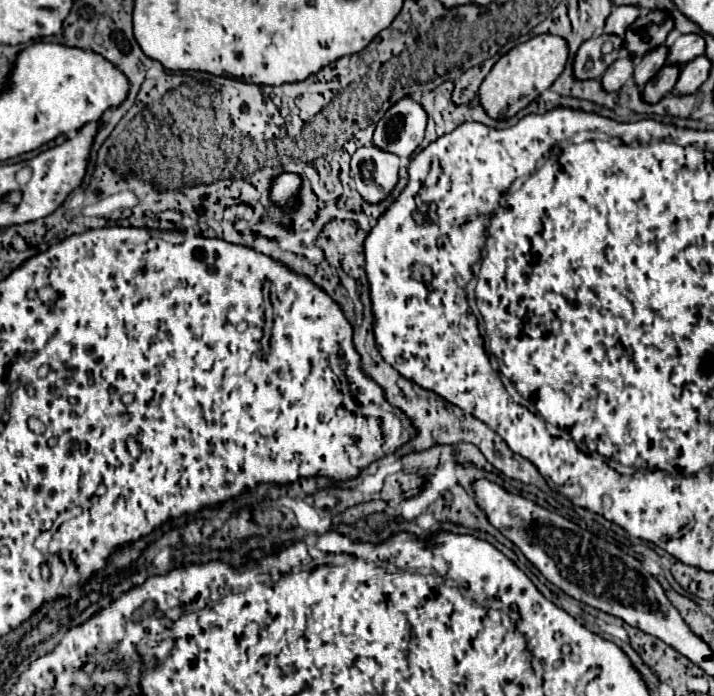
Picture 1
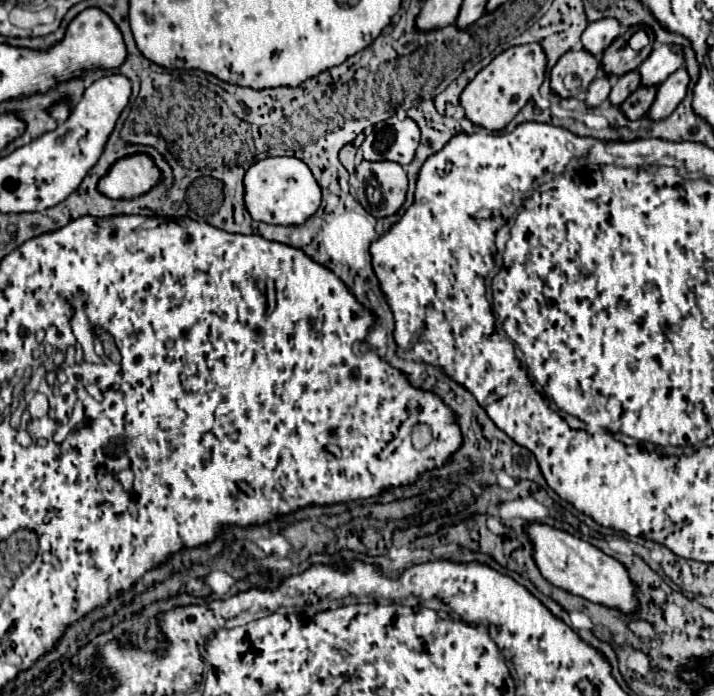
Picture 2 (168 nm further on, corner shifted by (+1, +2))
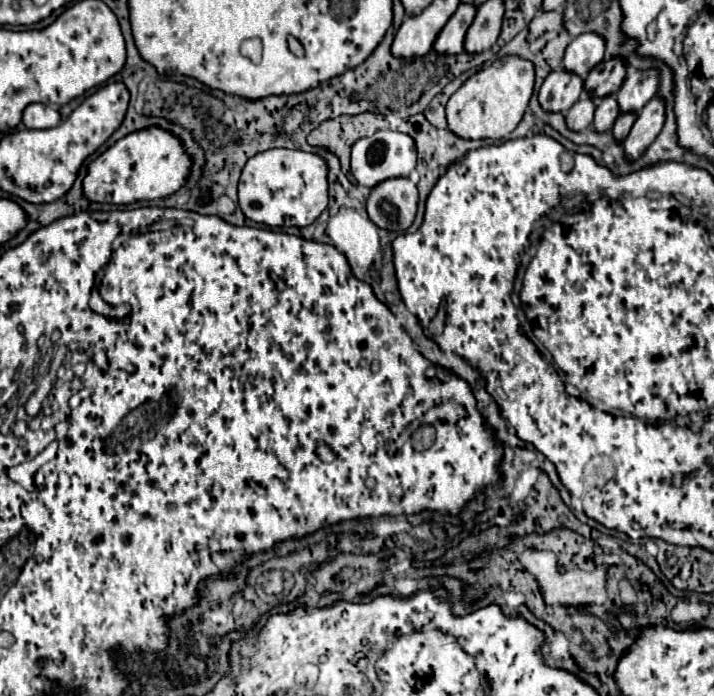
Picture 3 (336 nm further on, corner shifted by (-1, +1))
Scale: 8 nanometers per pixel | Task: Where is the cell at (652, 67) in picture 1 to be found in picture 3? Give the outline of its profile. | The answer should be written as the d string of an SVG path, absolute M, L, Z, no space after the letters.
M607 95L607 97L597 99L597 111L595 111L595 119L593 119L595 129L599 129L599 131L611 129L617 115L619 115L619 103L617 103L615 95Z

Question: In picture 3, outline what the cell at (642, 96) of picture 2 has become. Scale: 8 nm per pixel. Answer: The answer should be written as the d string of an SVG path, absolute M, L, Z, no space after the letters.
M629 111L629 113L621 113L619 117L617 117L617 121L615 121L615 125L613 125L613 135L615 135L615 139L621 143L625 137L627 137L627 133L631 131L631 127L633 127L633 123L635 123L635 117L637 117L637 113L633 113L633 111Z

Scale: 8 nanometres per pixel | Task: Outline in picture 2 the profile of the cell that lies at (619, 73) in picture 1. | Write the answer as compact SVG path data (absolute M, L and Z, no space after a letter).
M599 72L599 74L597 74L597 78L593 80L593 84L591 84L591 86L589 86L589 90L587 90L585 106L587 106L587 108L597 108L601 102L605 102L605 100L607 100L609 90L611 90L609 76L605 76L603 72Z

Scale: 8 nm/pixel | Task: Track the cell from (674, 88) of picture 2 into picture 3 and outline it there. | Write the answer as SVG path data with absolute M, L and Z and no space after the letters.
M655 95L643 107L641 115L637 115L631 133L623 141L623 147L627 149L627 157L637 159L639 153L643 153L643 149L647 149L653 143L653 139L661 133L663 125L665 125L665 101Z

